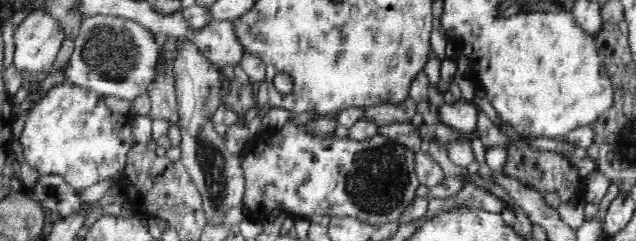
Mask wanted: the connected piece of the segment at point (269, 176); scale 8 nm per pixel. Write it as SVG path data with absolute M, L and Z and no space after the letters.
M286 123L276 131L263 128L254 136L249 137L249 141L245 144L241 153L242 168L245 174L245 193L243 201L241 201L241 206L248 218L253 218L255 223L263 223L275 209L279 209L279 211L291 211L290 215L292 217L307 217L308 219L313 215L329 215L330 217L349 216L359 221L370 223L371 225L381 225L391 221L399 221L399 216L416 197L415 192L420 185L418 177L413 171L414 151L412 149L379 134L375 137L359 141L353 141L347 137L341 139L334 134L329 135L327 138L320 138L309 135L309 133L305 132L303 128L299 128L299 126L300 125Z

